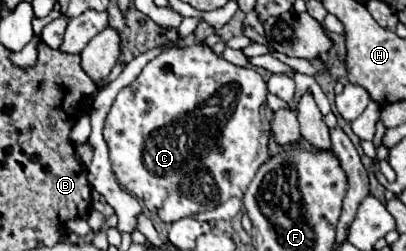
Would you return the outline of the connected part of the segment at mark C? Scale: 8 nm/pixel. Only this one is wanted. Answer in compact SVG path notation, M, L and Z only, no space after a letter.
M206 44L202 46L188 46L188 48L172 48L162 52L160 56L156 56L154 60L150 60L144 70L136 76L136 80L122 88L112 104L112 110L108 114L106 126L104 126L104 140L108 144L110 150L110 162L112 162L112 170L118 178L118 182L136 198L140 198L144 202L144 206L150 212L156 212L158 218L162 222L176 222L180 218L192 216L196 212L204 212L204 210L212 210L218 204L226 202L232 196L242 198L248 184L252 182L252 178L256 176L258 168L266 162L266 150L268 150L268 120L272 120L272 110L266 106L266 84L262 80L262 76L258 72L254 72L252 68L240 68L234 66L230 62L226 62L222 56L214 54Z

